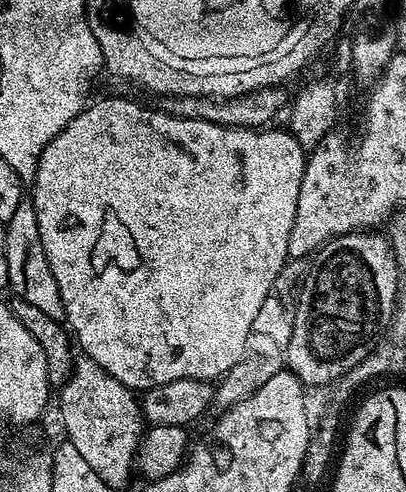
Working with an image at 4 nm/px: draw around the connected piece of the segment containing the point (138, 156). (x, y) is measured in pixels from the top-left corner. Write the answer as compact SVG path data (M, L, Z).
M104 98L94 102L85 105L81 114L46 144L38 160L36 178L30 184L30 200L38 216L38 236L42 236L42 248L46 248L50 272L54 272L54 280L58 280L58 292L62 292L67 329L87 357L93 358L114 380L133 392L170 384L170 380L219 380L238 364L242 348L246 348L246 336L252 331L254 316L258 316L262 300L266 300L274 280L289 261L290 228L294 228L294 216L298 212L298 188L304 175L306 150L284 128L247 130L214 124L210 120L186 120L165 113L162 108L147 110L128 98Z

